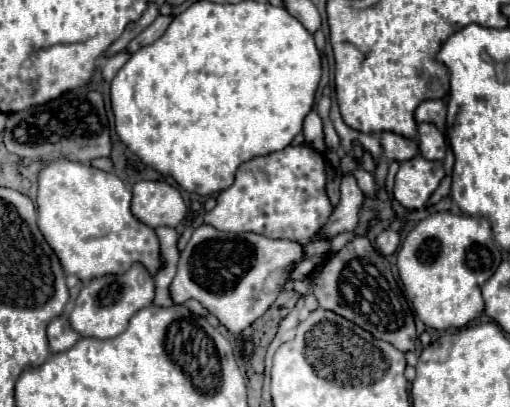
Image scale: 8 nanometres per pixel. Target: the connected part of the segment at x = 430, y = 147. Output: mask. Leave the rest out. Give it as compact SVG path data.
M430 122L418 126L418 140L420 140L420 154L426 160L444 160L446 154L446 140L444 134Z

